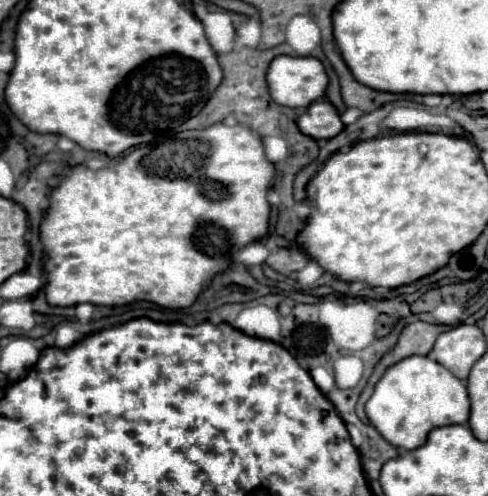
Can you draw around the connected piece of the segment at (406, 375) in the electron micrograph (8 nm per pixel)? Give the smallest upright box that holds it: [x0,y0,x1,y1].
[366,355,470,451]

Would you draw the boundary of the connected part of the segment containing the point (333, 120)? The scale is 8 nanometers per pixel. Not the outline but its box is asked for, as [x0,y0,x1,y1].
[298,99,344,141]

